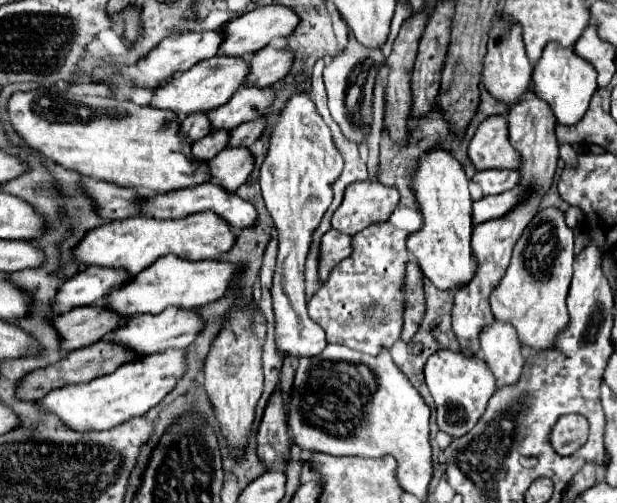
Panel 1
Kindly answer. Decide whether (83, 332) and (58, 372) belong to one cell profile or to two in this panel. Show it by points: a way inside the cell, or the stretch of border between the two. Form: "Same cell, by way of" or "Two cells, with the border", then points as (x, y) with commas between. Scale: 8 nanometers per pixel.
Two cells, with the border (65, 353), (74, 351), (75, 349), (82, 349), (83, 347), (88, 347), (89, 345), (96, 343), (97, 341), (101, 341), (101, 339), (107, 338)

